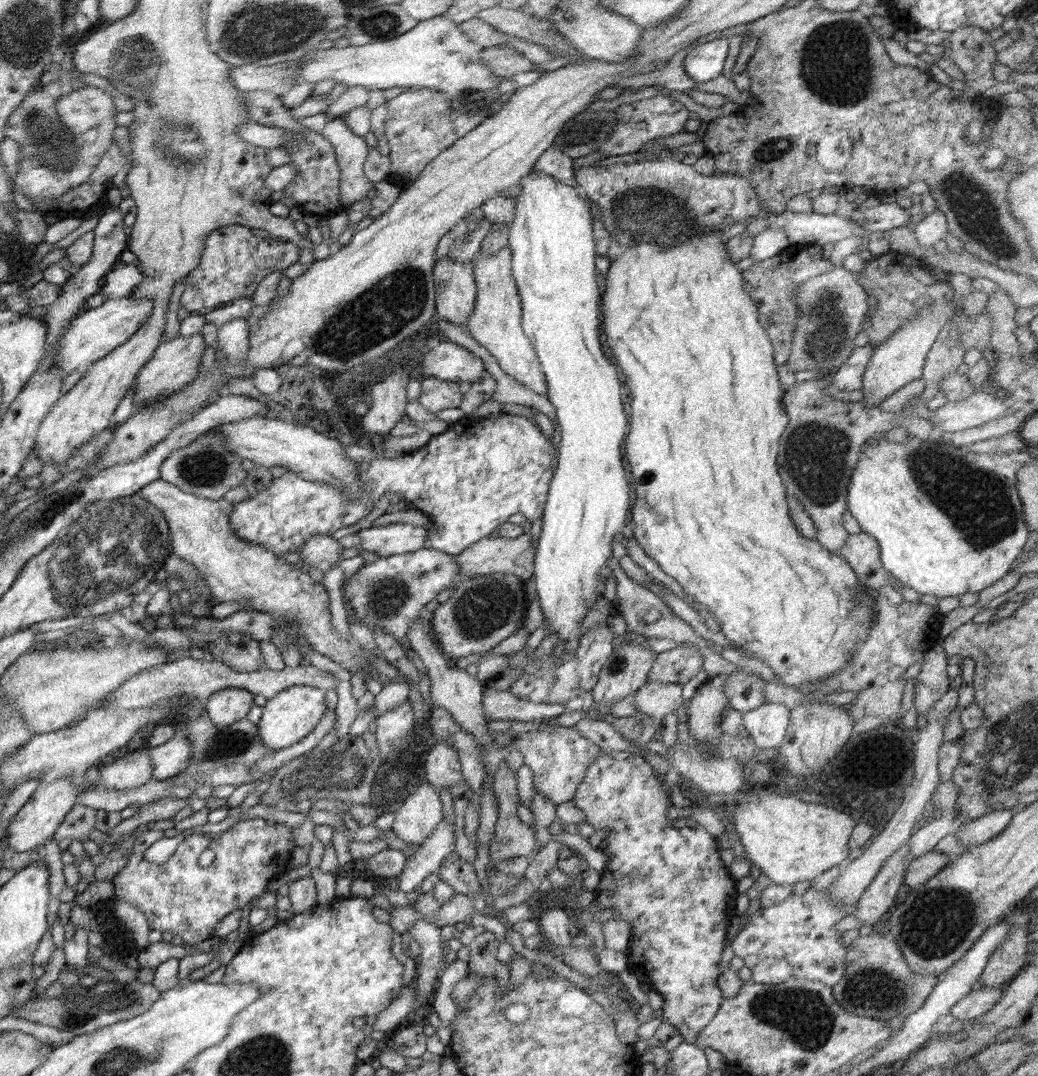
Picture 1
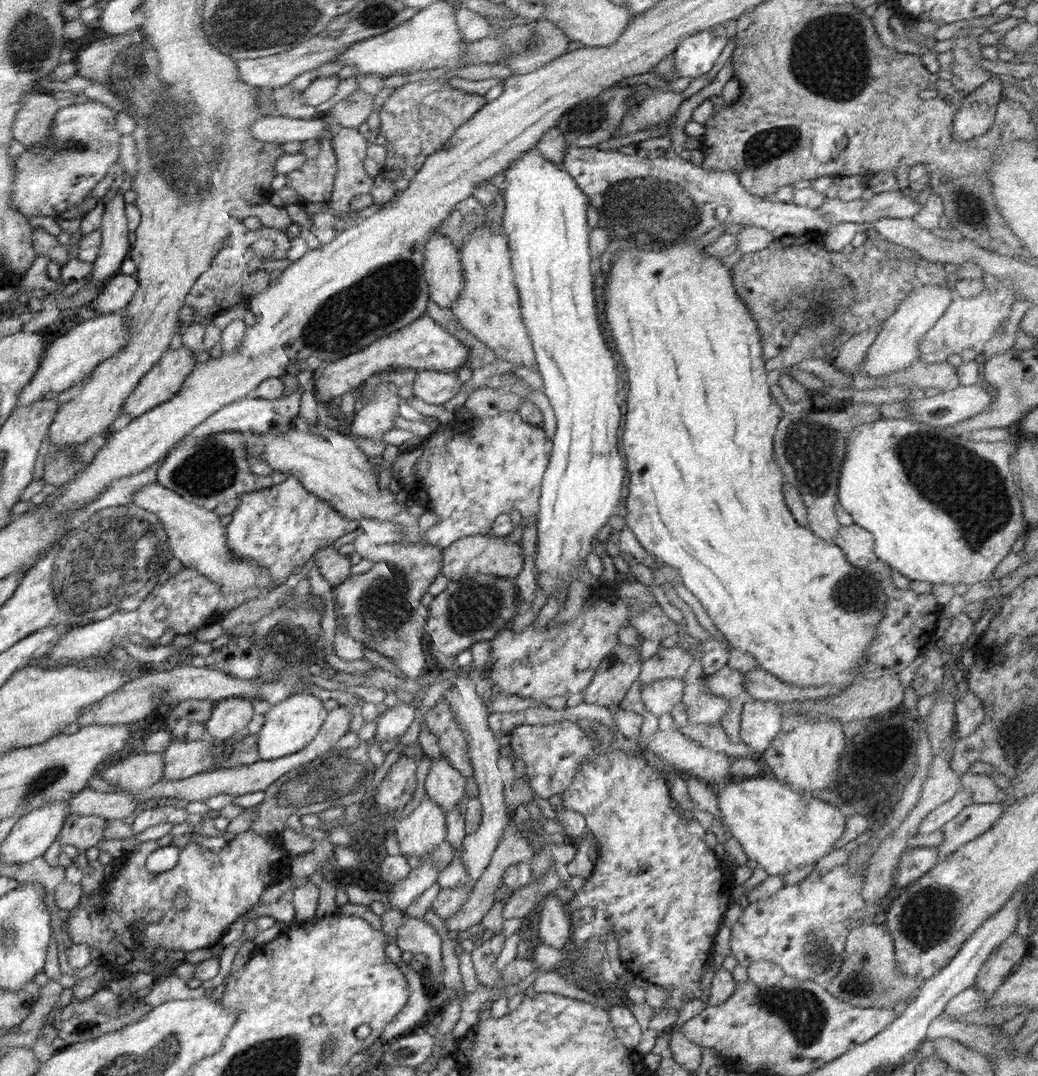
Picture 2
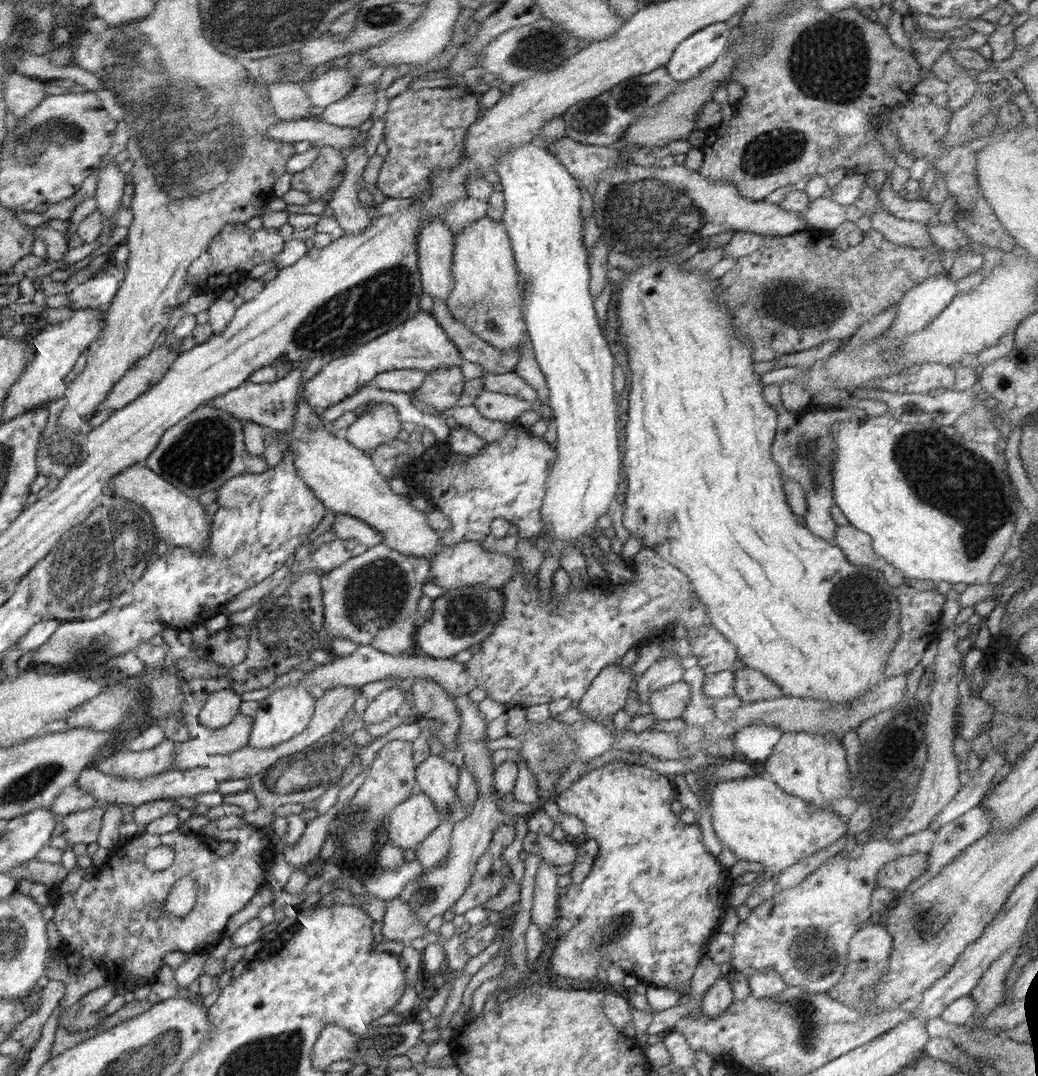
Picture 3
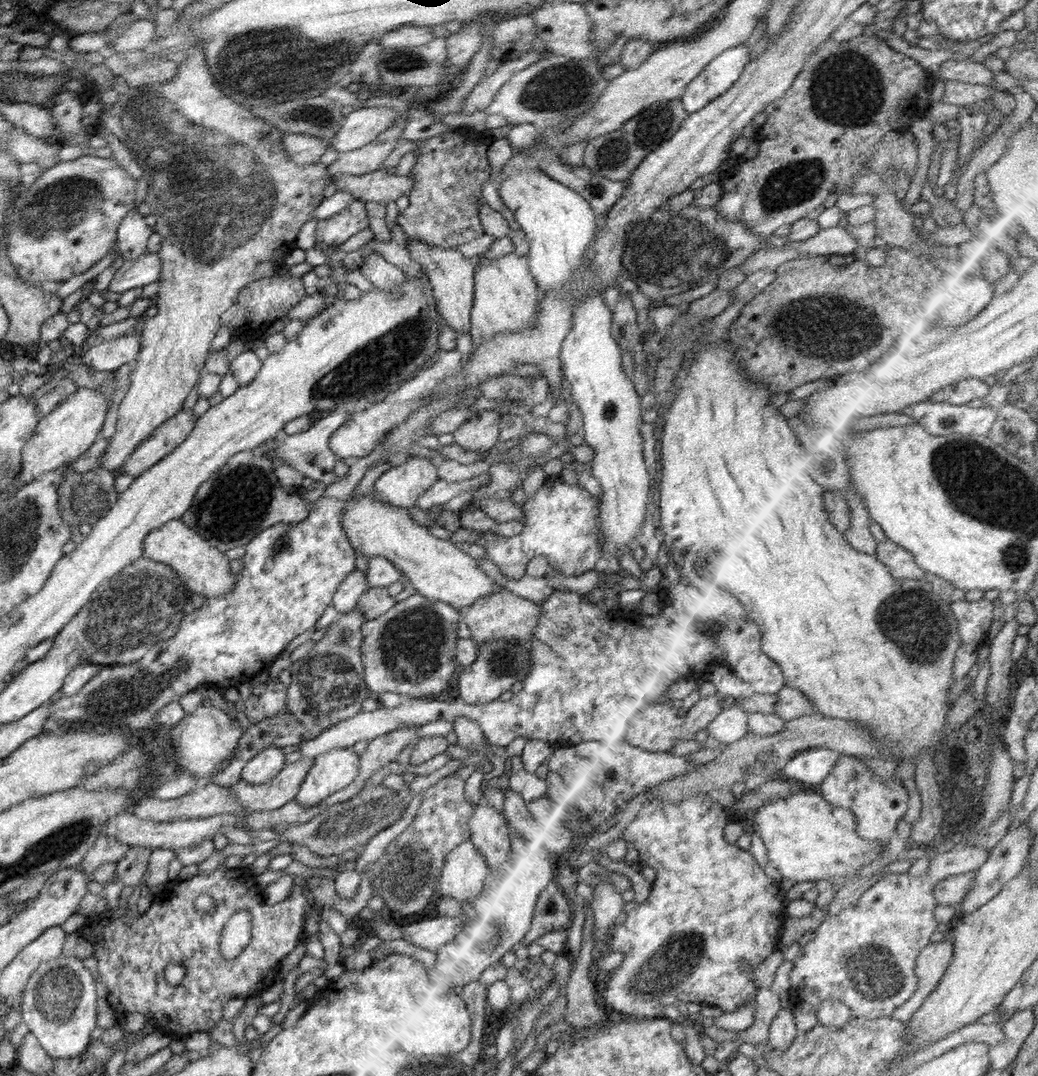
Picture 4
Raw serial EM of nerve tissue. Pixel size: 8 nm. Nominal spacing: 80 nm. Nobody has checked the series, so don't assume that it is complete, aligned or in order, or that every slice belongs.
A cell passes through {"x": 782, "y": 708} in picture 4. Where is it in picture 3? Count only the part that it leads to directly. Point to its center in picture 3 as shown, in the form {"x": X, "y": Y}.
{"x": 749, "y": 685}

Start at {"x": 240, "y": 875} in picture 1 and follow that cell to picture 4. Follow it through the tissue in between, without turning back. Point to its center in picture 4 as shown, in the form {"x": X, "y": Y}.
{"x": 132, "y": 959}

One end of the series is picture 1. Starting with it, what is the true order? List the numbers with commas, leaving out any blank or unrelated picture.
1, 2, 3, 4

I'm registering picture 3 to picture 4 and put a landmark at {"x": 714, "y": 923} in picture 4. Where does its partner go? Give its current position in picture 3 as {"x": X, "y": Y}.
{"x": 652, "y": 897}

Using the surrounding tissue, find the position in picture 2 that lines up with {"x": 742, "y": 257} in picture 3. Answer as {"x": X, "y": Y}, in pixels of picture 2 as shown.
{"x": 741, "y": 255}

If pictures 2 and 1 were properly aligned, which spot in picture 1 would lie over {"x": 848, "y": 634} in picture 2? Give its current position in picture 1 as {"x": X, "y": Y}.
{"x": 852, "y": 642}

